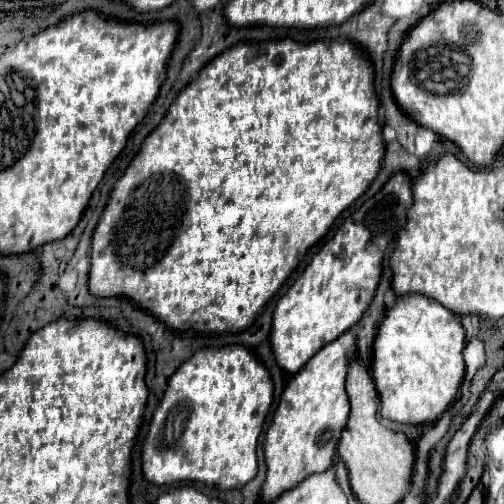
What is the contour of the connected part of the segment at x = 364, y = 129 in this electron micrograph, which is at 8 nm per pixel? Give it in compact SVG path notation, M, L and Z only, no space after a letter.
M294 40L262 42L262 44L234 44L212 62L208 62L198 78L190 82L168 108L164 120L142 142L140 152L128 164L124 174L116 180L110 200L102 218L92 234L90 244L90 272L88 290L96 298L128 298L170 330L184 332L240 332L248 328L264 304L296 270L306 252L326 236L334 220L366 192L376 178L382 156L384 140L382 126L378 124L378 100L374 94L374 68L368 58L348 40L298 44Z

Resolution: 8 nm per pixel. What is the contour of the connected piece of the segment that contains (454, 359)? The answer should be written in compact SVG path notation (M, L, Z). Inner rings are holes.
M424 294L400 296L392 308L386 308L372 344L372 376L380 396L380 416L406 424L438 420L460 390L464 346L466 334L458 314Z

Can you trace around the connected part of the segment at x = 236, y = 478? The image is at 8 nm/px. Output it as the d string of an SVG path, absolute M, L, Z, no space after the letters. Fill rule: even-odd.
M244 346L202 348L186 360L168 380L164 396L154 410L148 434L142 442L142 474L154 484L172 484L180 480L202 482L220 490L242 488L258 472L256 444L262 424L272 404L272 380L268 370Z

